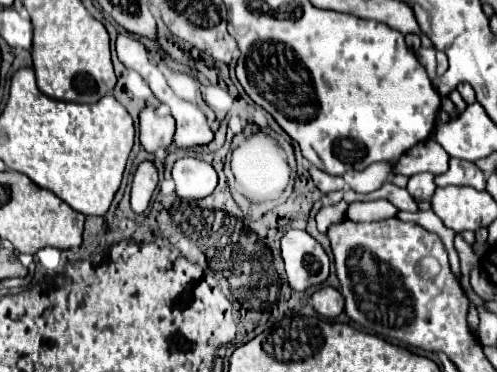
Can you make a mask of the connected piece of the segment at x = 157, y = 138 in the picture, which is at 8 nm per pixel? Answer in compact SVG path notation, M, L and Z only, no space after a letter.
M154 108L140 112L140 144L146 152L154 154L160 148L168 148L174 140L176 124L172 116L156 116Z

